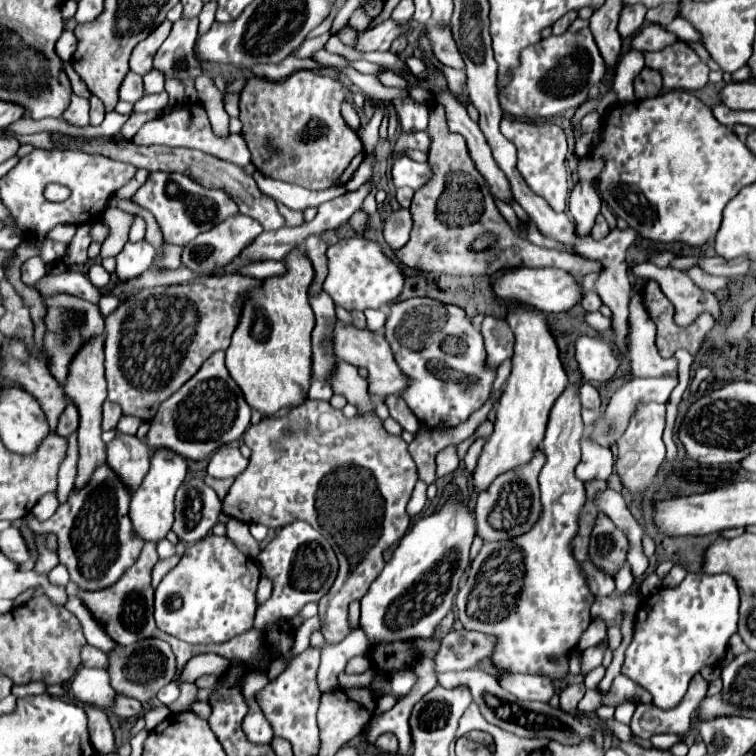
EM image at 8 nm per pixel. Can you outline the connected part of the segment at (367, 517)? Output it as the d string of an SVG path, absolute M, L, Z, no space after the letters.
M306 401L286 417L262 419L258 425L250 425L244 433L244 443L252 449L252 457L244 475L236 477L228 495L222 499L222 513L248 525L266 525L268 529L282 529L288 523L306 521L332 543L338 553L340 571L328 595L318 601L318 617L328 643L338 643L352 633L348 621L350 603L366 595L370 583L384 569L384 551L396 545L410 527L406 505L418 481L418 473L408 445L402 437L388 435L374 411L348 419L326 401Z

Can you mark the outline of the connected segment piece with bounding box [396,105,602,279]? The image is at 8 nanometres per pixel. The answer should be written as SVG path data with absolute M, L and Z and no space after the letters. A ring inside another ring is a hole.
M430 105L430 123L428 131L432 135L432 147L428 153L428 163L434 171L434 177L430 179L428 187L422 187L416 191L410 213L412 213L412 235L408 245L398 249L398 259L414 269L422 269L426 273L436 275L492 275L494 271L502 267L558 267L568 273L572 273L576 279L582 279L588 273L600 273L602 265L594 259L570 255L556 249L542 249L526 241L526 237L514 235L512 227L506 223L506 219L498 213L496 207L484 207L484 179L476 171L468 147L464 139L458 133L448 131L444 111L440 107ZM444 197L444 205L440 205L440 199ZM484 213L484 223L478 223ZM482 233L492 233L496 241L490 245L490 249L474 251L472 243Z

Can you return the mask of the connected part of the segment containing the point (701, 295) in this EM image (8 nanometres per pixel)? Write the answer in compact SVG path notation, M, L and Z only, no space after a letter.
M644 261L632 267L632 275L650 277L660 283L664 295L670 299L670 303L676 309L674 321L678 327L686 327L688 323L692 325L692 321L696 321L702 313L712 313L716 321L722 321L722 311L714 293L696 287L686 273L678 269L660 269Z

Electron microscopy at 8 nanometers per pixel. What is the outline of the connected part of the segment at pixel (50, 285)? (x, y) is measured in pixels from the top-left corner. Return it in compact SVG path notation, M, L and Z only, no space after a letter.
M64 271L62 275L44 275L36 285L36 291L42 297L54 297L54 295L74 295L82 297L86 301L98 303L100 299L100 289L96 289L86 275L80 271Z

